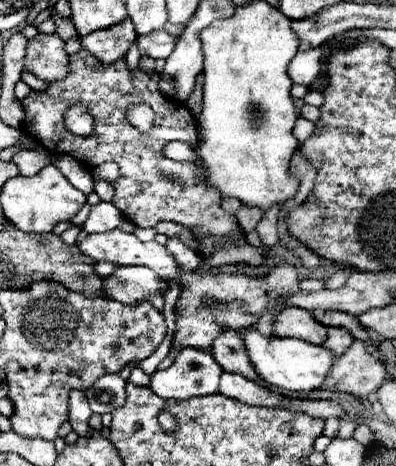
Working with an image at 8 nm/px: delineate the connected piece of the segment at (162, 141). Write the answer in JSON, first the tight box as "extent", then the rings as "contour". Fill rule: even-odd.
{"extent":[22,50,264,268],"contour":[[[80,50],[70,56],[70,72],[64,80],[50,82],[46,92],[32,90],[30,96],[22,100],[22,106],[26,112],[26,130],[32,132],[46,150],[50,142],[54,142],[56,152],[84,160],[88,166],[104,162],[116,162],[120,166],[120,178],[114,182],[114,206],[136,226],[148,228],[162,220],[188,226],[200,240],[200,254],[210,268],[236,262],[262,264],[264,248],[254,248],[246,242],[246,234],[240,230],[236,218],[222,210],[218,192],[198,180],[196,166],[192,162],[170,160],[162,154],[164,146],[172,140],[196,144],[196,118],[182,102],[158,90],[158,74],[148,76],[136,70],[130,76],[124,58],[104,66],[92,54]],[[76,104],[86,106],[94,118],[94,132],[88,138],[76,138],[76,134],[64,126],[66,110]],[[132,104],[148,104],[156,112],[154,126],[148,132],[134,130],[128,122],[126,114]]]}

